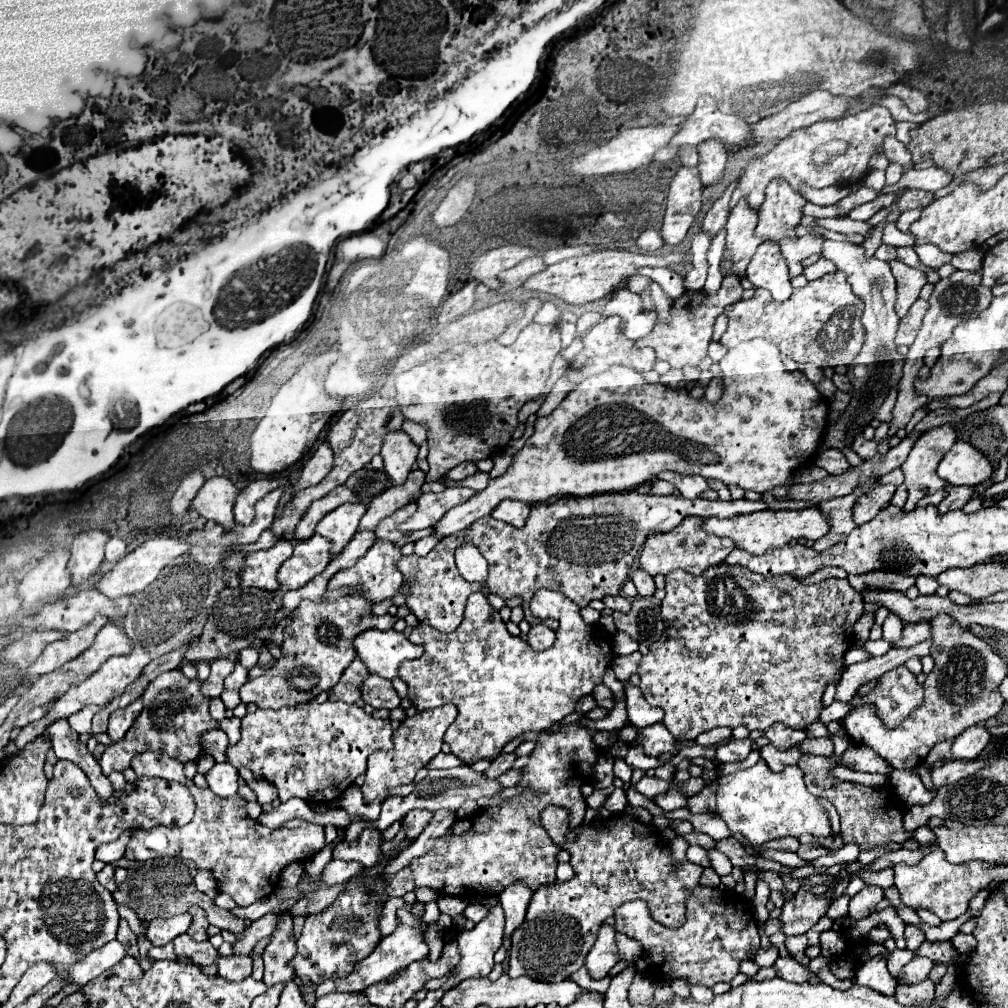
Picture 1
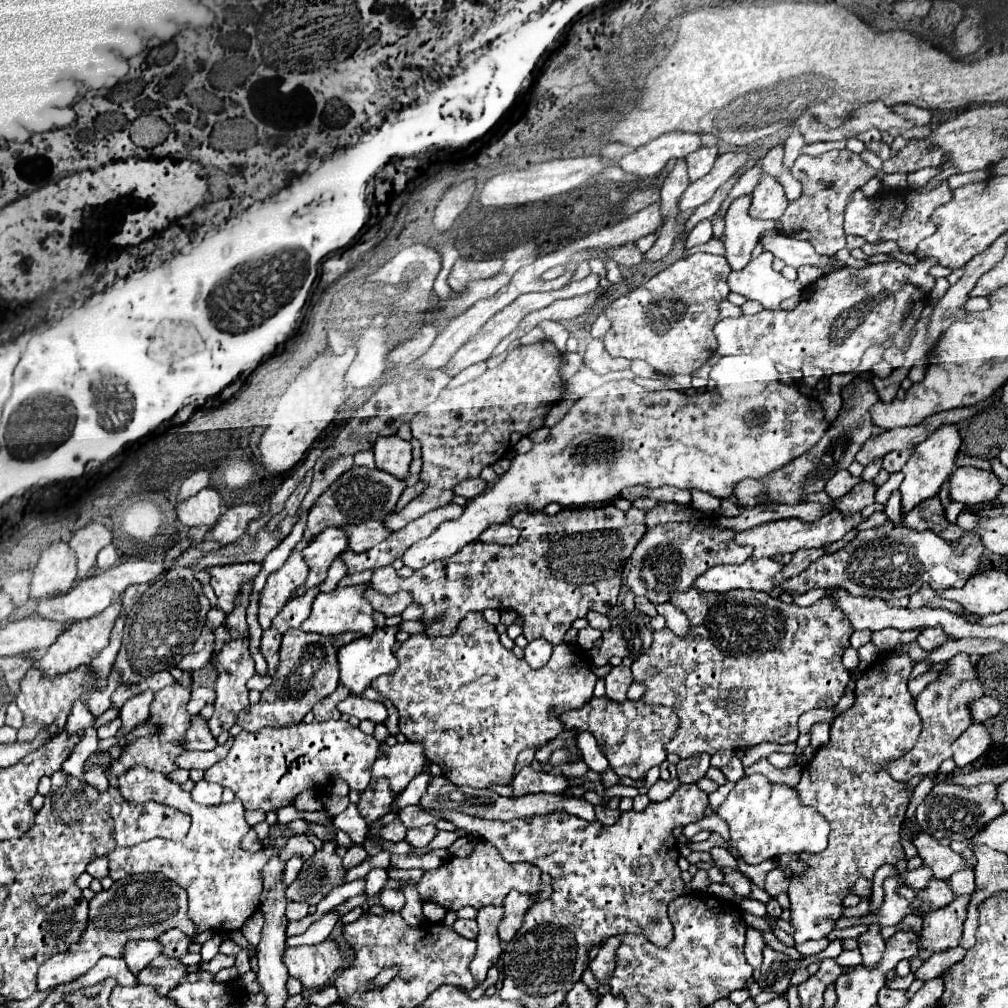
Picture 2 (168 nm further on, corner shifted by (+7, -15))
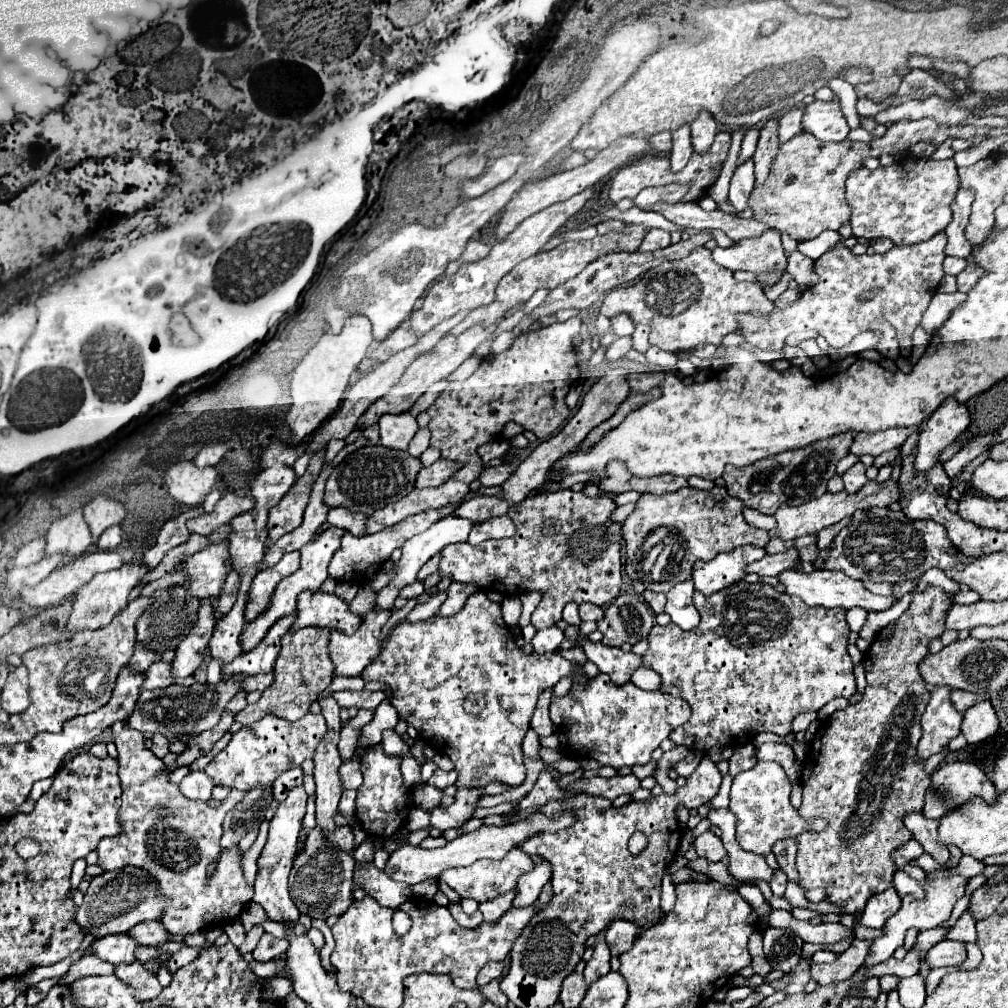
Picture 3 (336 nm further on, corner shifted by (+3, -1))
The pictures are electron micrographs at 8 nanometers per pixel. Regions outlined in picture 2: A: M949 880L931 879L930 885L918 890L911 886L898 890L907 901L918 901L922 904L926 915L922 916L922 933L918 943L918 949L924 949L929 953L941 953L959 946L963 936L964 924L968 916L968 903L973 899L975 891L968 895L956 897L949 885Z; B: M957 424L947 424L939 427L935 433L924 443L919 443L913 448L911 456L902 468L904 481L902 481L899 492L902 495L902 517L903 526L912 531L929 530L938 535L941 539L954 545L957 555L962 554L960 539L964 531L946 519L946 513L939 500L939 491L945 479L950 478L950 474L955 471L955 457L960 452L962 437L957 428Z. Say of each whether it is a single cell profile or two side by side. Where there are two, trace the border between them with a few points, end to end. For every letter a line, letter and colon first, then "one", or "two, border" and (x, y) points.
A: two, border (954, 897), (948, 904), (926, 913)
B: two, border (937, 495), (934, 494), (929, 498), (925, 498), (909, 510), (902, 512)

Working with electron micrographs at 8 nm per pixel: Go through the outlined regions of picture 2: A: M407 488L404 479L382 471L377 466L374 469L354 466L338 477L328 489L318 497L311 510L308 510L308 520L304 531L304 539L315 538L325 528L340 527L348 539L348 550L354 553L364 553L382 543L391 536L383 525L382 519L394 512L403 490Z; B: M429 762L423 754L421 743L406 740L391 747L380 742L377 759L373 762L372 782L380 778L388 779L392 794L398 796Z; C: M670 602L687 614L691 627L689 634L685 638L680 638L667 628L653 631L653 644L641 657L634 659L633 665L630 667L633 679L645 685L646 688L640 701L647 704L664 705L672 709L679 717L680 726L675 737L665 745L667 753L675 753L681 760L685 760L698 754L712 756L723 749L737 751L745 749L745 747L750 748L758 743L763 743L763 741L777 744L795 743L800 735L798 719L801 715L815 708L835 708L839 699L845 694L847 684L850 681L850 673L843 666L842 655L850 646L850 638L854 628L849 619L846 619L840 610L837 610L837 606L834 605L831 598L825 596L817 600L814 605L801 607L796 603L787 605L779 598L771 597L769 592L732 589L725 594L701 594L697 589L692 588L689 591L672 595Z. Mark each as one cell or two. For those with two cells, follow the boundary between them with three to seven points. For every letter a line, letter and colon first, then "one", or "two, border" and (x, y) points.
A: two, border (381, 521), (370, 519), (362, 522), (350, 522), (340, 528)
B: one
C: one

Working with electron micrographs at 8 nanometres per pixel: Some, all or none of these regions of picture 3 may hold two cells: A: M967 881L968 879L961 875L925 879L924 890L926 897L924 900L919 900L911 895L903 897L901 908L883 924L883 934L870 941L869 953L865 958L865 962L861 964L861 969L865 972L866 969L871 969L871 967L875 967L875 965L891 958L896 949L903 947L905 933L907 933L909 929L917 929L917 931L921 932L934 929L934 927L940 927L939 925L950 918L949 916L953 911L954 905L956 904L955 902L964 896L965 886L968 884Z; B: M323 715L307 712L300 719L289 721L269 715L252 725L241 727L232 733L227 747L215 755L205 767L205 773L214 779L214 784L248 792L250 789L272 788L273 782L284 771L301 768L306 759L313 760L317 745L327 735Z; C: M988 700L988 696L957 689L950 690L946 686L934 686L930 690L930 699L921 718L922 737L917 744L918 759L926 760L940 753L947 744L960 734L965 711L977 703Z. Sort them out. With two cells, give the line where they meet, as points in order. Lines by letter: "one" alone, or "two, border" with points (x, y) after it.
A: one
B: one
C: two, border (952, 690), (950, 700), (963, 713)

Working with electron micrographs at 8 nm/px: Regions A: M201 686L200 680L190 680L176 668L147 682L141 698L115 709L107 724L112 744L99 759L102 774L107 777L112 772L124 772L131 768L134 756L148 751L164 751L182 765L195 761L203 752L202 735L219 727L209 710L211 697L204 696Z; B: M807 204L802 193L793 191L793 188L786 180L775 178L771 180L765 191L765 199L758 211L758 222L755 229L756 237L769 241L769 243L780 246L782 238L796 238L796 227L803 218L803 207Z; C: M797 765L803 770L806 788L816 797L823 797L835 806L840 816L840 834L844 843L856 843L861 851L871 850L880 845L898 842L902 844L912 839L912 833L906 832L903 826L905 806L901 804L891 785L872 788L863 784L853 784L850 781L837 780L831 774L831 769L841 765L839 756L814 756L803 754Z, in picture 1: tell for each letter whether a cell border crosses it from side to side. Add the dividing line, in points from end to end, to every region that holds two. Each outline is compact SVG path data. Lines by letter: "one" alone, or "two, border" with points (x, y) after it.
A: two, border (141, 698), (141, 710), (125, 734), (112, 743)
B: one
C: one

